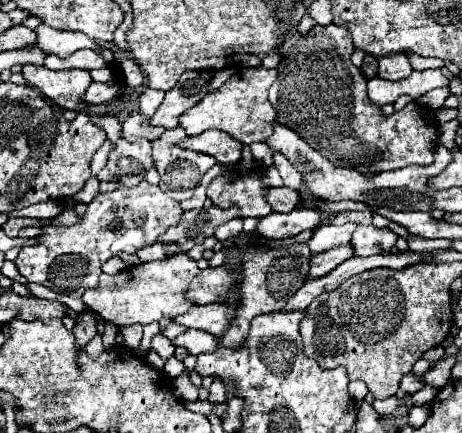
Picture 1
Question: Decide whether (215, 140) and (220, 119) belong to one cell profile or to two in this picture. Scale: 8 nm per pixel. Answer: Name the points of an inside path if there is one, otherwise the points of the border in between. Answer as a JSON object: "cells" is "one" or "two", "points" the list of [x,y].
{"cells":"two","points":[[189,136],[195,137],[208,129],[217,129],[225,131],[225,134],[232,135],[233,138],[238,139],[244,145]]}

